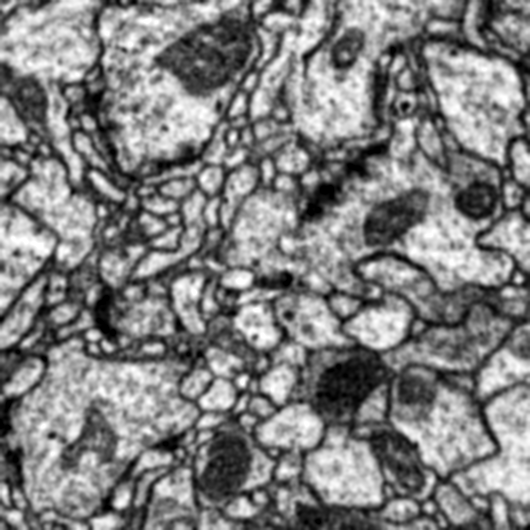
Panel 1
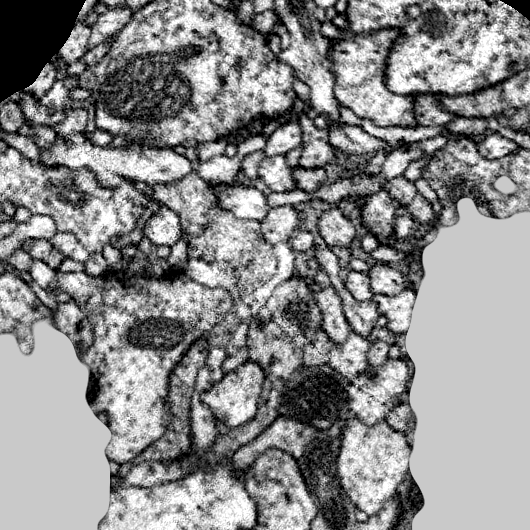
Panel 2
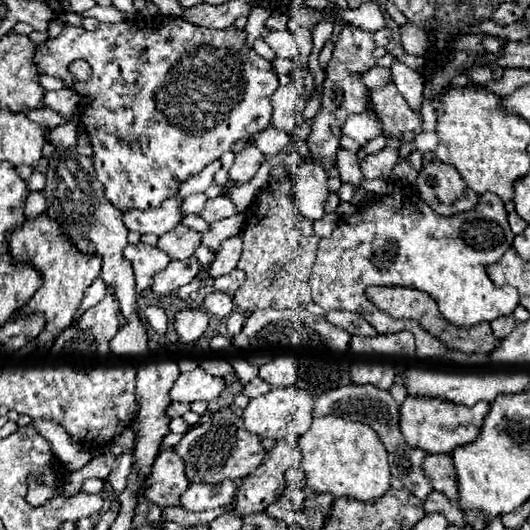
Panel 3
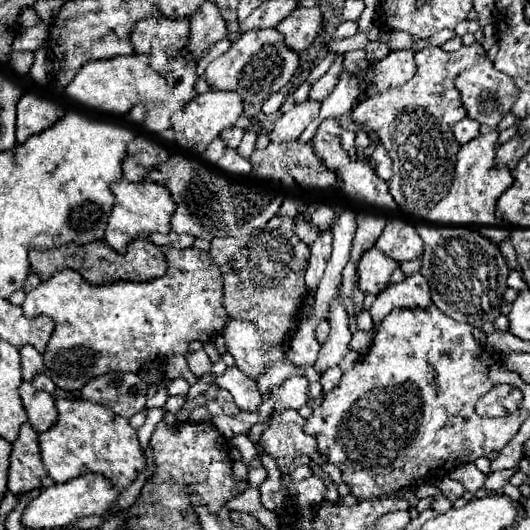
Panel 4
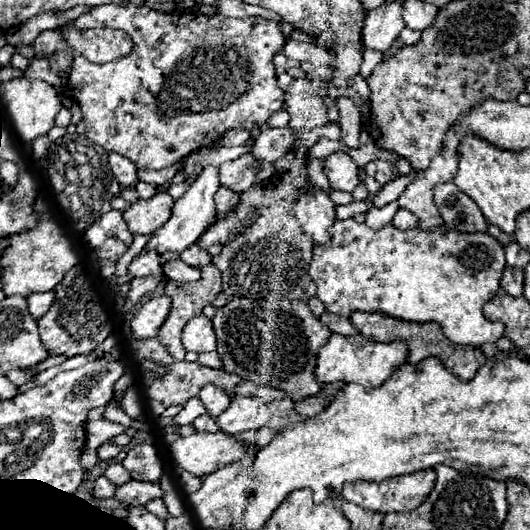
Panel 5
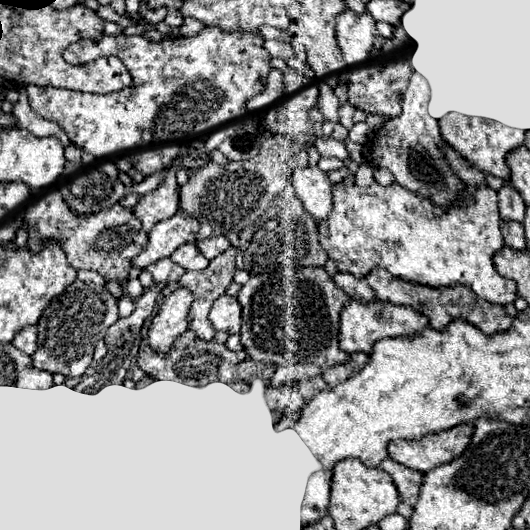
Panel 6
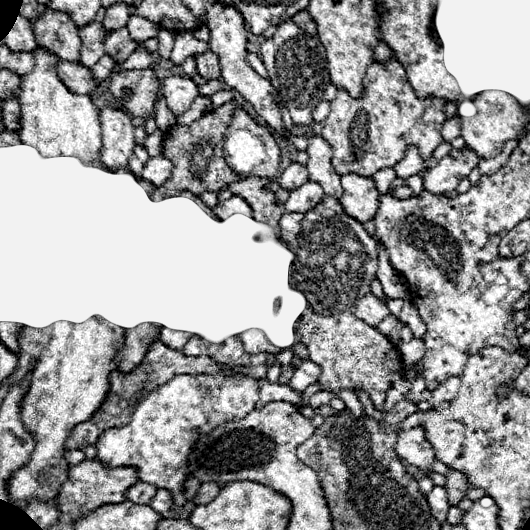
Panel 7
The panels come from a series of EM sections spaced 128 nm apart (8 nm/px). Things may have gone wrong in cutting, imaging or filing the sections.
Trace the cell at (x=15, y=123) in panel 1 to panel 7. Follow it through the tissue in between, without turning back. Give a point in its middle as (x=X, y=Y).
(x=496, y=115)

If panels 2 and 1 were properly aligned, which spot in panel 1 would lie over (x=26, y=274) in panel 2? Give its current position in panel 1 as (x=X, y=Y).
(x=427, y=91)

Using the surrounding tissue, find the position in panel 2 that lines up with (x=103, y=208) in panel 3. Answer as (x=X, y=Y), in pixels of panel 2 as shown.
(x=311, y=91)

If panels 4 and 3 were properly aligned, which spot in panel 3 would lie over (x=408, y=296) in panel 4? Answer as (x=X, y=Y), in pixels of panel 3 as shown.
(x=142, y=212)

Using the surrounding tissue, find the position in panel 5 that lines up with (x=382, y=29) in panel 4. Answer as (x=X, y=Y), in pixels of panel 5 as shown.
(x=74, y=428)

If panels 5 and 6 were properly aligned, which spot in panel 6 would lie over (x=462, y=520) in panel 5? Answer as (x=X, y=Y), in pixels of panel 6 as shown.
(x=512, y=469)

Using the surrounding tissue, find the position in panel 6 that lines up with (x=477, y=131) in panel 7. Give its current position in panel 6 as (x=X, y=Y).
(x=50, y=171)

